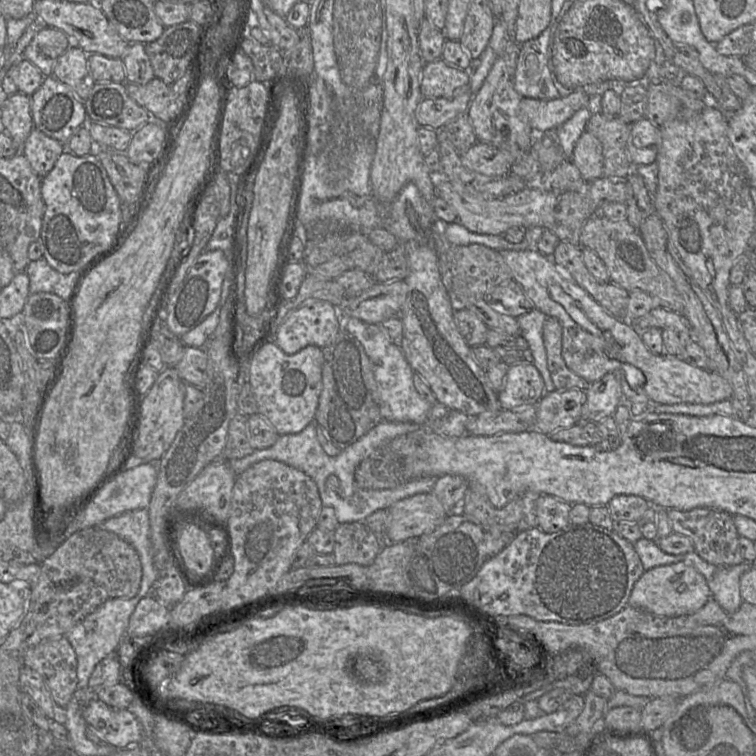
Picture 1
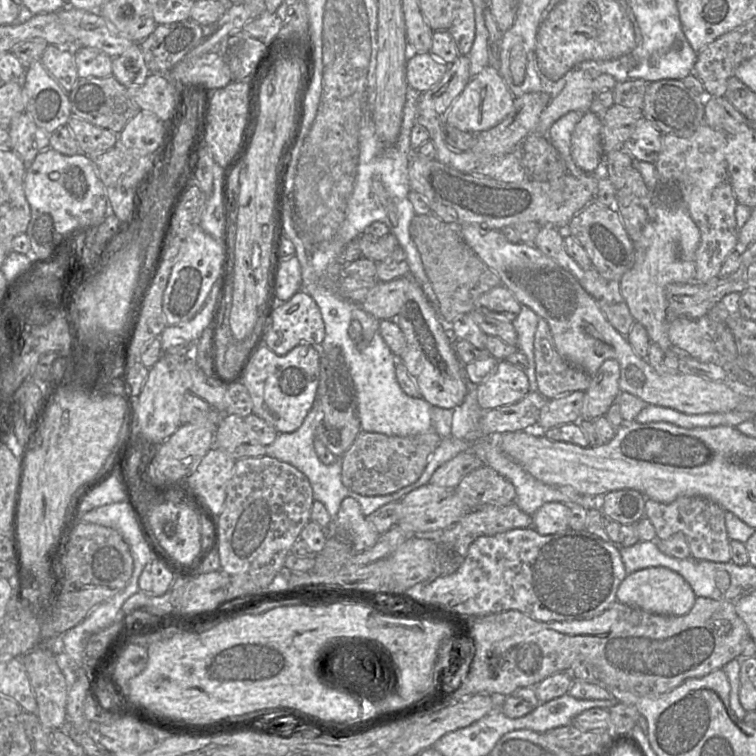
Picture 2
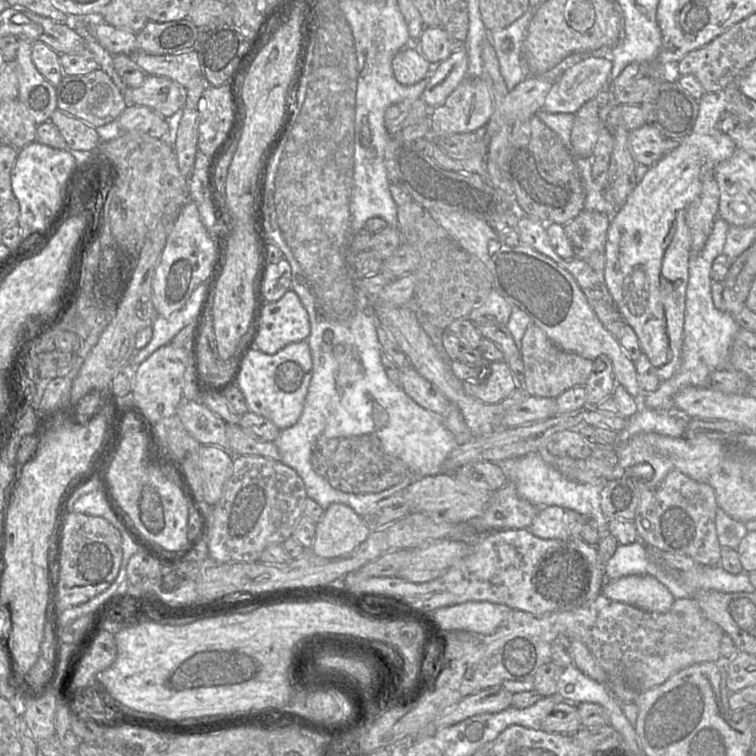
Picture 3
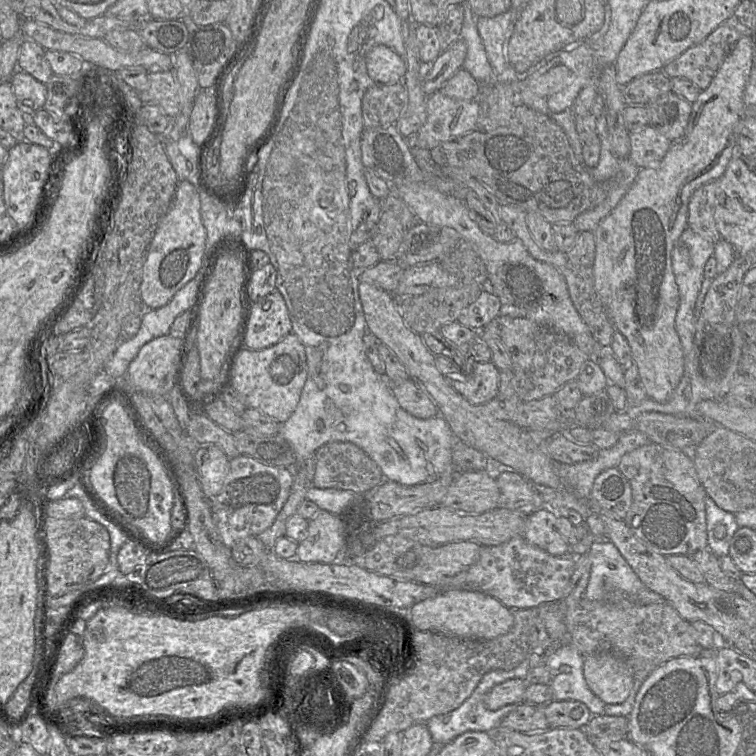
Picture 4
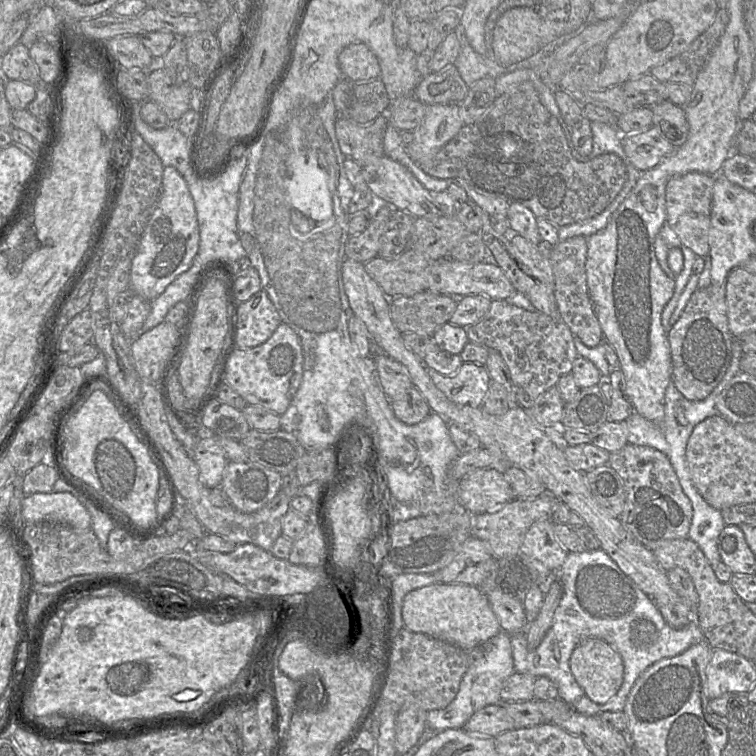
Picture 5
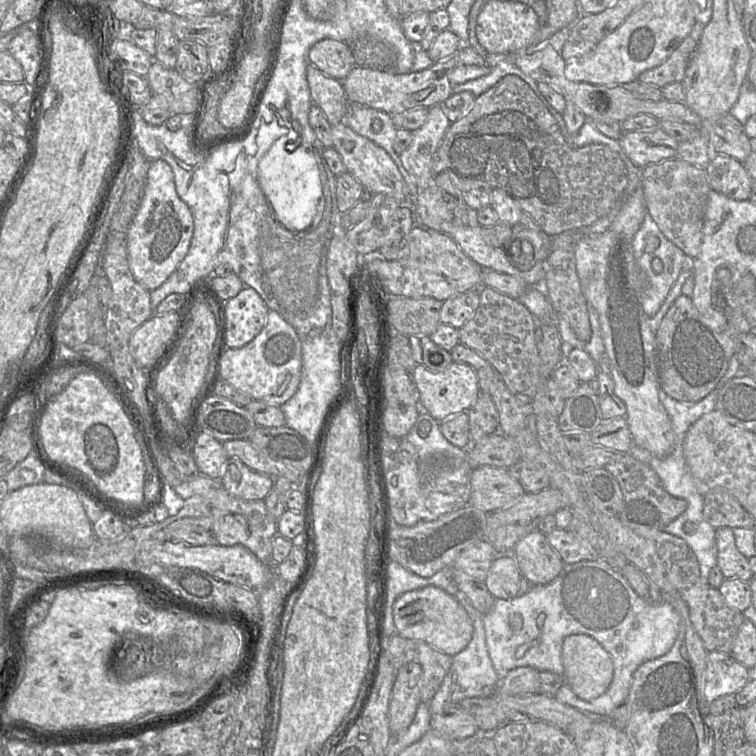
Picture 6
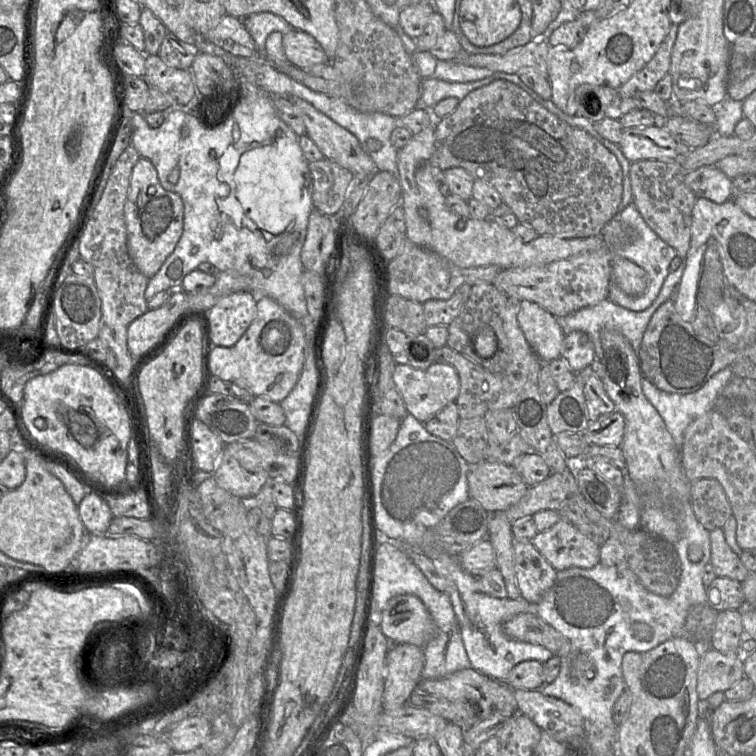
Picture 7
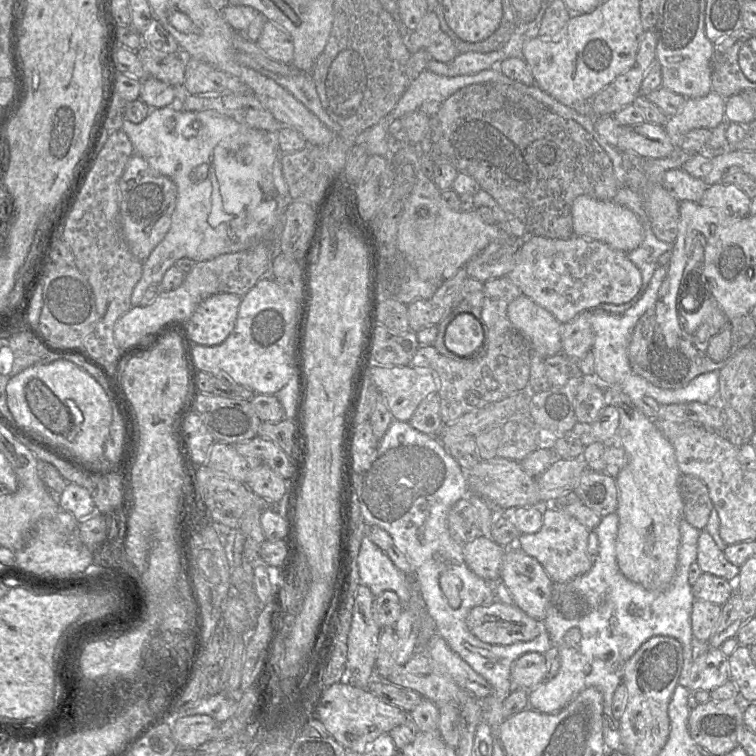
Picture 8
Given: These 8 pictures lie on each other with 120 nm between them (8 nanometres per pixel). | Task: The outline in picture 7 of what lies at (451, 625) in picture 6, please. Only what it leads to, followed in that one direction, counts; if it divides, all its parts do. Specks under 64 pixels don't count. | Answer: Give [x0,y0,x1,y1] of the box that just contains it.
[380,594,434,647]

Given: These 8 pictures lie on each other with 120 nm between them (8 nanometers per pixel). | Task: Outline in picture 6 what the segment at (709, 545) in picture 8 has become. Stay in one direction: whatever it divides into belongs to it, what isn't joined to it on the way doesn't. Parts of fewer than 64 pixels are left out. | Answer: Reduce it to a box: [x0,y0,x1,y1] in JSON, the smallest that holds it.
[715,527,754,581]

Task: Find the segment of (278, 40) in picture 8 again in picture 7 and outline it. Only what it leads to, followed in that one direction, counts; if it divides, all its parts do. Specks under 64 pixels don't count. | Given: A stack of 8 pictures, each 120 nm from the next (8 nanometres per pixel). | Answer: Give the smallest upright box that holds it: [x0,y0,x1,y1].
[282,30,330,70]

